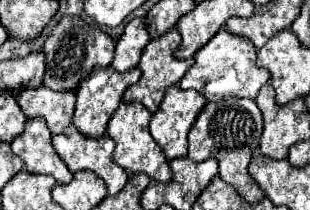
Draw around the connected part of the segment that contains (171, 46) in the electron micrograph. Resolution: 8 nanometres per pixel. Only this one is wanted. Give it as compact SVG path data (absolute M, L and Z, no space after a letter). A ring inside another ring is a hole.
M171 29L169 33L161 35L159 39L153 39L147 43L147 47L143 49L143 55L141 55L141 61L139 61L139 69L141 69L141 79L139 83L127 87L125 95L123 95L123 101L125 103L141 103L145 105L151 113L155 113L159 109L159 103L167 91L167 87L175 85L181 81L181 77L187 73L187 69L193 65L193 59L175 59L173 57L173 51L181 45L181 35L177 29Z

